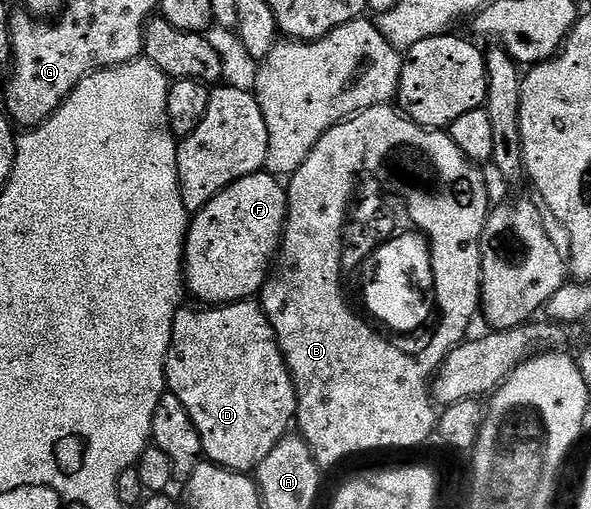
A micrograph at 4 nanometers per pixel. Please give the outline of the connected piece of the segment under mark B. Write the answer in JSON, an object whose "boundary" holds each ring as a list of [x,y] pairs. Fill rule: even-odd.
{"boundary":[[[381,104],[359,112],[357,116],[343,120],[341,124],[328,130],[324,134],[324,138],[320,138],[320,142],[316,142],[312,154],[308,154],[308,158],[300,166],[300,170],[296,170],[293,176],[289,177],[286,188],[286,226],[282,233],[282,242],[276,263],[273,265],[266,284],[262,287],[260,303],[266,312],[266,317],[270,320],[270,325],[274,328],[278,345],[286,359],[290,376],[294,380],[294,389],[298,395],[297,431],[312,450],[319,468],[329,470],[333,464],[338,464],[341,460],[356,455],[357,452],[378,452],[381,448],[414,448],[417,444],[424,443],[430,435],[432,437],[435,435],[439,413],[436,411],[436,404],[432,399],[432,381],[438,369],[448,358],[450,351],[467,339],[468,333],[466,331],[469,330],[474,315],[477,317],[480,312],[482,235],[486,229],[486,217],[492,211],[490,192],[486,189],[486,176],[482,172],[485,171],[479,165],[473,164],[462,153],[460,146],[456,146],[449,131],[422,128],[416,121],[402,115],[397,107]],[[416,236],[432,236],[434,244],[418,244]],[[390,244],[394,246],[394,252],[390,252],[390,280],[388,280],[390,288],[388,288],[388,292],[382,292],[382,298],[396,298],[396,308],[400,304],[406,304],[404,296],[410,296],[410,280],[408,280],[406,266],[416,266],[416,274],[420,280],[428,278],[428,262],[436,262],[436,272],[438,272],[438,278],[434,278],[434,288],[440,288],[444,312],[430,312],[428,310],[428,316],[418,326],[408,328],[404,332],[392,330],[386,324],[380,324],[378,328],[374,326],[372,330],[368,330],[360,324],[360,322],[368,322],[370,316],[374,314],[374,308],[370,306],[370,300],[368,300],[368,286],[372,286],[376,280],[378,254],[384,248],[388,248]]]}

